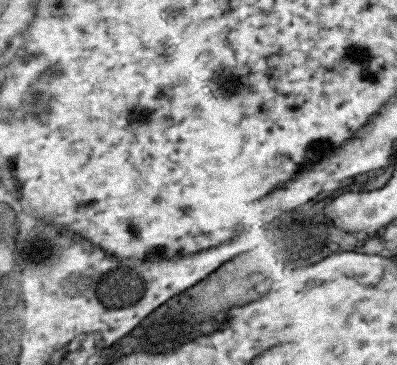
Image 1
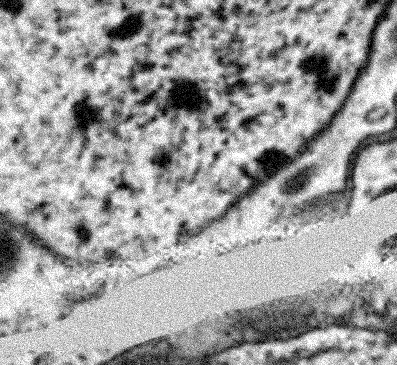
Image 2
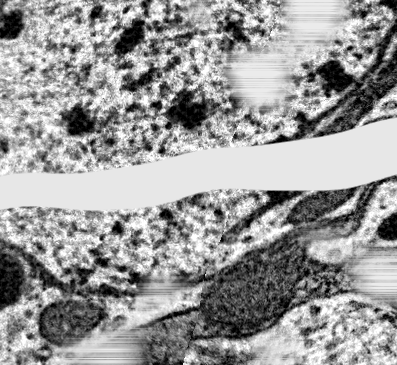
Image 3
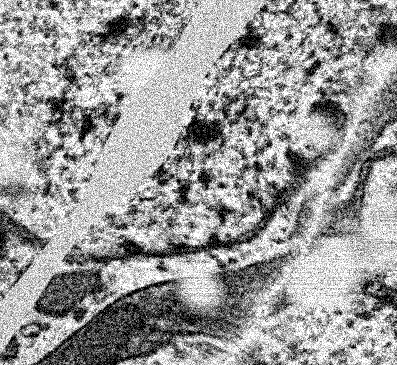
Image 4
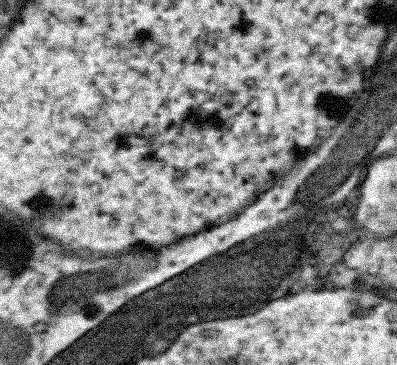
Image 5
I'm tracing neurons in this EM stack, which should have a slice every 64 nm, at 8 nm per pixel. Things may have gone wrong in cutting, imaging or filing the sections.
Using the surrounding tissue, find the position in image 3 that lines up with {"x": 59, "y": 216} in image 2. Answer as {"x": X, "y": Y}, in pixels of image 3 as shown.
{"x": 54, "y": 249}

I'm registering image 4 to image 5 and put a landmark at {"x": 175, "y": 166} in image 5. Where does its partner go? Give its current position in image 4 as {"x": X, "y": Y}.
{"x": 179, "y": 179}

